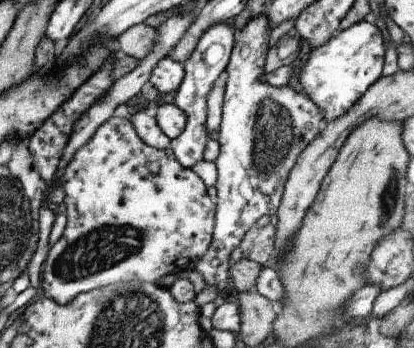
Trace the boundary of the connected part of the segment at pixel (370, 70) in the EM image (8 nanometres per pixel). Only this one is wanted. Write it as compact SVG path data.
M368 22L352 24L338 30L322 46L310 48L297 81L304 96L322 112L324 122L340 118L378 78L381 78L385 45L380 30Z

